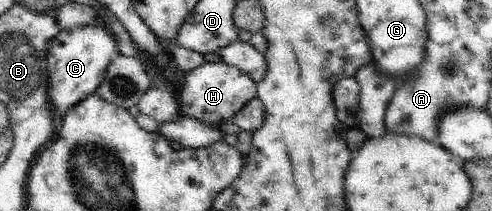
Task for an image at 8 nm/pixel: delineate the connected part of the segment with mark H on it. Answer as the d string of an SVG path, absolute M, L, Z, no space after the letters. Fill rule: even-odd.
M205 62L200 68L186 73L183 89L178 100L180 113L211 127L220 128L223 121L232 121L236 113L243 109L257 95L256 83L238 67L218 63Z

